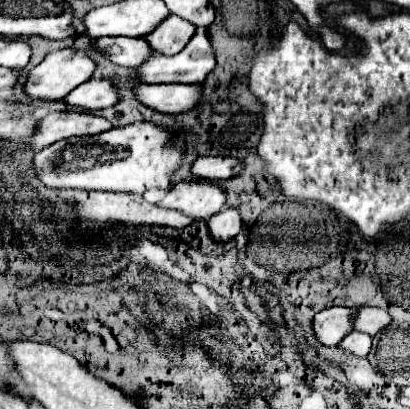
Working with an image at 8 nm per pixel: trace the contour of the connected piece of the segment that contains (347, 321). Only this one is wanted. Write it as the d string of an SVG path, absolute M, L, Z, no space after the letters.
M331 306L315 314L311 328L317 342L321 346L337 346L339 340L351 332L351 318L353 310L341 306Z

